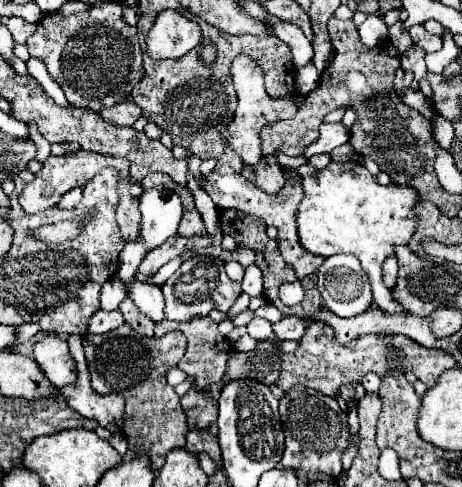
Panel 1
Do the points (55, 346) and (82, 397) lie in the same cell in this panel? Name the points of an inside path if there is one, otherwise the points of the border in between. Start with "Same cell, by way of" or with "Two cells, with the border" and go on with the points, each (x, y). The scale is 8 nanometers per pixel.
Two cells, with the border (59, 390), (62, 387), (65, 387), (66, 385), (73, 383), (77, 379), (75, 363), (72, 359), (72, 356), (70, 355), (66, 337)

